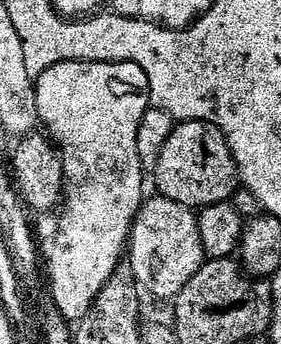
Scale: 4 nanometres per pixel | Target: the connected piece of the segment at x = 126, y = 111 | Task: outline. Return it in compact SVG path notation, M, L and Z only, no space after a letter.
M67 58L63 62L55 62L46 67L41 74L36 75L35 82L37 87L31 90L31 102L35 107L35 114L41 117L41 122L46 126L48 137L56 144L59 149L61 159L61 175L63 181L63 201L60 203L61 219L57 222L57 231L53 234L53 247L49 250L49 255L43 258L43 266L49 269L49 282L47 278L47 293L53 298L54 304L58 306L59 312L66 320L80 320L89 307L92 306L98 291L102 290L106 282L113 277L118 269L117 261L122 261L123 251L129 241L129 225L133 223L133 217L137 213L142 201L141 194L141 174L143 167L140 160L133 156L131 151L134 149L136 140L136 130L139 128L140 118L143 116L147 107L147 87L143 68L134 62L79 62L75 58Z

